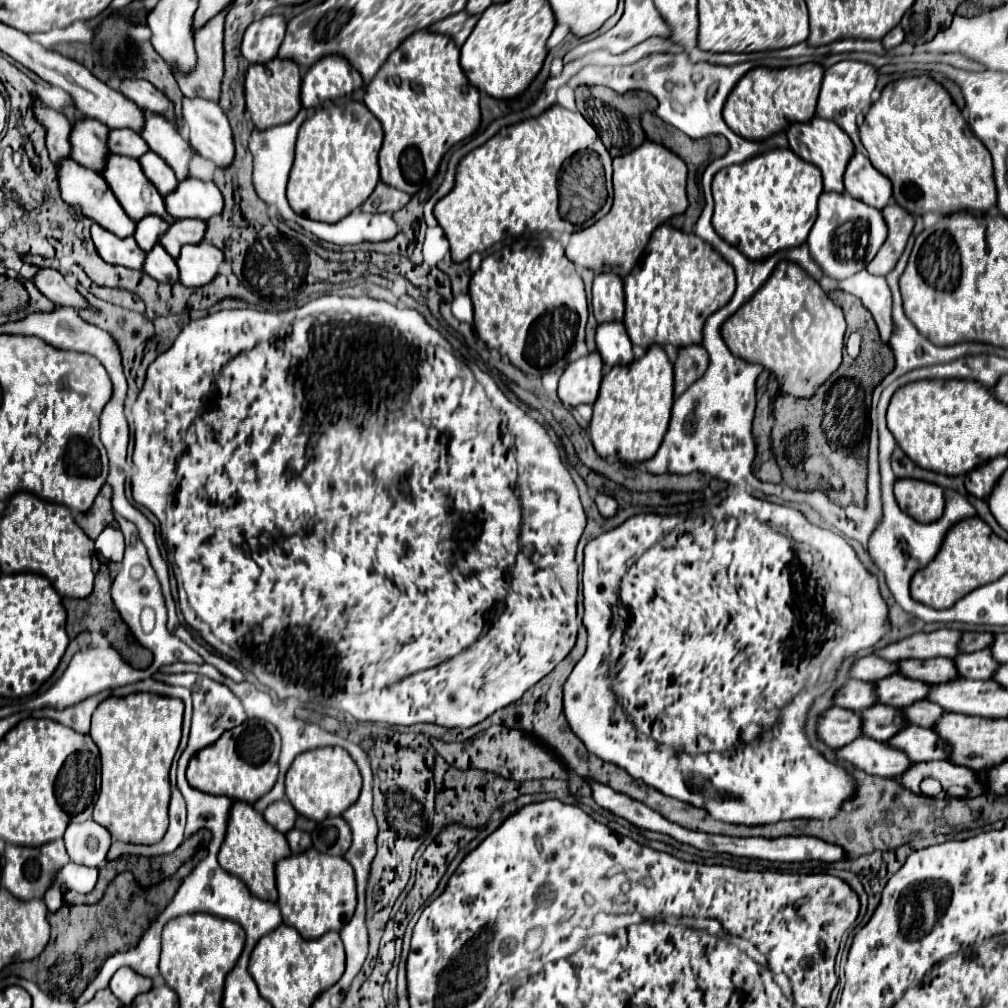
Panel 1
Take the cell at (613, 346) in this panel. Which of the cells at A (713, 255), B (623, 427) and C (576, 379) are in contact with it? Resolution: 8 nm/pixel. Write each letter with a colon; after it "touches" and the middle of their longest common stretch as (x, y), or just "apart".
A: touches (627, 333)
B: touches (620, 364)
C: touches (601, 357)

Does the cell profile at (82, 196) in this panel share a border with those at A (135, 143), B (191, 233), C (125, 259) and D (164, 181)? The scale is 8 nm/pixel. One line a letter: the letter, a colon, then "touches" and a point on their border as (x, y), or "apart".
A: apart
B: apart
C: touches (111, 231)
D: apart

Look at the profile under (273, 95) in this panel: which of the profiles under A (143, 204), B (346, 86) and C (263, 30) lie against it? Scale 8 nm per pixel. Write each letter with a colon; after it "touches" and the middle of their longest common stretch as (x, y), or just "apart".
A: apart
B: touches (300, 92)
C: touches (262, 63)

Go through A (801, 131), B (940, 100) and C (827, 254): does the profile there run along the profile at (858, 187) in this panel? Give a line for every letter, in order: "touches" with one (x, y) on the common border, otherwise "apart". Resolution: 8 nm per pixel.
A: touches (845, 171)
B: touches (882, 173)
C: touches (862, 201)

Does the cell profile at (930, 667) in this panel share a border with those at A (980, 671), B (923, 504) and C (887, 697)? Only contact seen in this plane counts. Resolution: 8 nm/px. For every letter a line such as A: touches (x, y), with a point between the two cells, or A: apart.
A: touches (956, 667)
B: apart
C: touches (915, 679)

